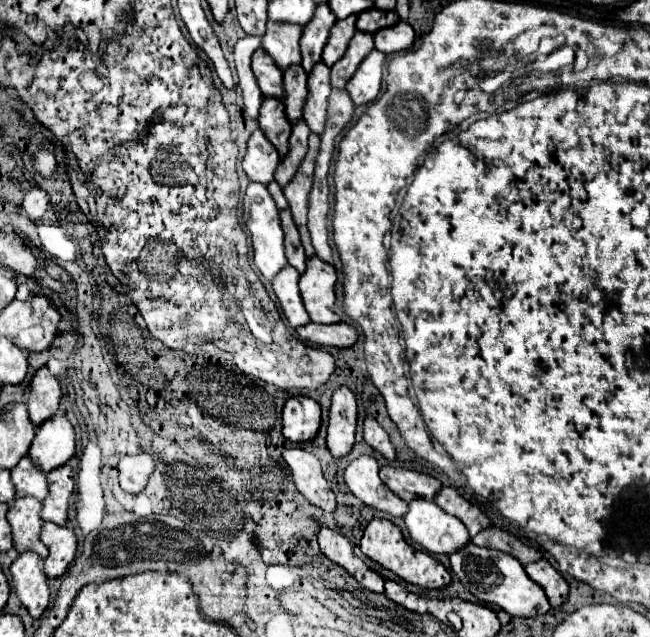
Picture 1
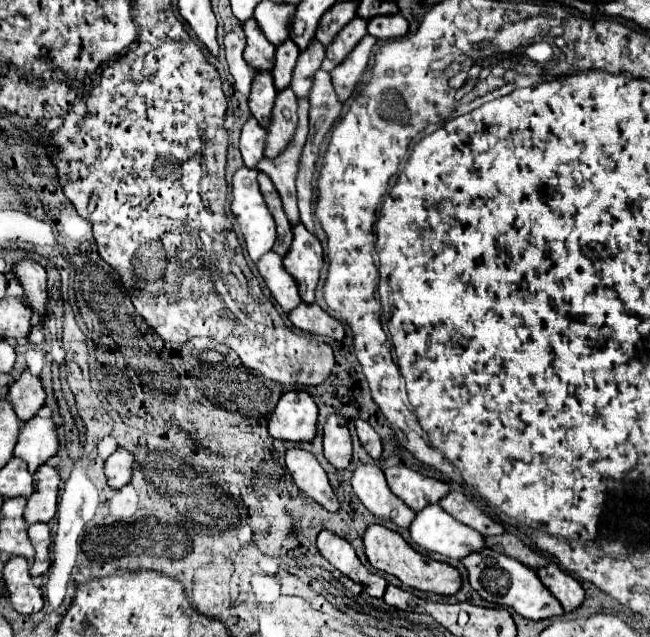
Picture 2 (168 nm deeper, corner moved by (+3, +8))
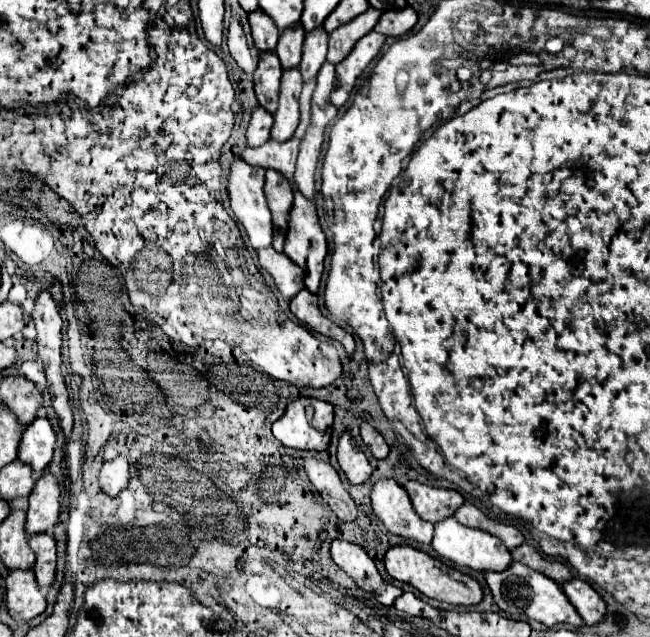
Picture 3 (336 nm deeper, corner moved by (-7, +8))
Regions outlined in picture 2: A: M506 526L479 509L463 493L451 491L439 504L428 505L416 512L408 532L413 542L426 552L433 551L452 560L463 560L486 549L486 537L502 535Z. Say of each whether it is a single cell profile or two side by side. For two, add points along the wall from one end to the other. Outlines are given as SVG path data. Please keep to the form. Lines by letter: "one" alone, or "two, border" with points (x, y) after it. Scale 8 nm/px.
A: two, border (439, 504), (456, 520), (471, 526), (486, 536)

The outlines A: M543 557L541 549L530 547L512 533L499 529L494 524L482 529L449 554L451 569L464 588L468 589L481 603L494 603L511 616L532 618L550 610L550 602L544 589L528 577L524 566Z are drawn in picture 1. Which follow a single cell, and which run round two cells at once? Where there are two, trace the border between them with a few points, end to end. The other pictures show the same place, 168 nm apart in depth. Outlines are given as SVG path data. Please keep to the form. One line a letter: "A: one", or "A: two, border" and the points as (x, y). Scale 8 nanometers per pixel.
A: two, border (471, 539), (480, 546), (508, 552), (523, 566)

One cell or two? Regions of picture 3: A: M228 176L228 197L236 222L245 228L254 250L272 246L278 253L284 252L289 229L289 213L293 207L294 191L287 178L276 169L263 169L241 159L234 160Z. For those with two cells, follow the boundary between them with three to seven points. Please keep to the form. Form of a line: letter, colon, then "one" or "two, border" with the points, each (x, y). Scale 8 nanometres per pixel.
A: two, border (266, 170), (263, 191), (266, 204), (271, 213), (273, 226), (272, 245)

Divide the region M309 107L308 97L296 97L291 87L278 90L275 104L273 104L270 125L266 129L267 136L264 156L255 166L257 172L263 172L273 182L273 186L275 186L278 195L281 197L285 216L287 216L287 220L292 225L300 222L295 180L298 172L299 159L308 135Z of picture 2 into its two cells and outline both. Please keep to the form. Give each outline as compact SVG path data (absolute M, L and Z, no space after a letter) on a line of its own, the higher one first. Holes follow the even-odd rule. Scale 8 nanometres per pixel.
M285 87L276 93L275 104L266 129L266 145L264 156L274 158L283 151L293 138L298 123L298 97L291 87Z
M298 97L298 123L290 143L280 151L279 155L274 158L263 156L255 166L257 172L263 172L273 182L281 197L285 216L292 225L300 222L295 180L299 159L308 135L309 107L308 97Z

